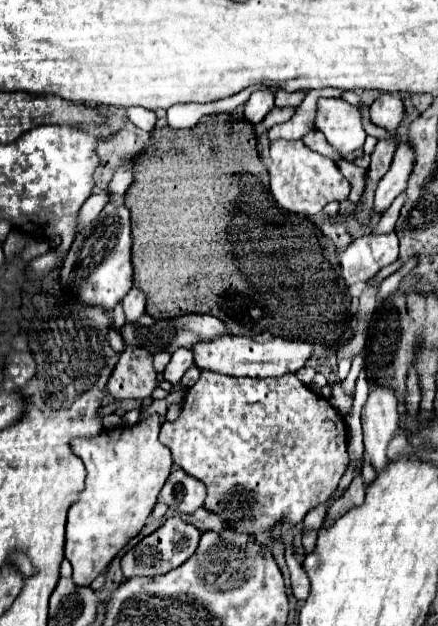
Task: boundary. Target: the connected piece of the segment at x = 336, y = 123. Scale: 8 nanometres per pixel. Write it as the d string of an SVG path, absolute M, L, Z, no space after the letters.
M323 97L317 101L317 107L317 129L325 135L327 143L339 151L341 159L347 159L347 155L363 149L367 133L363 129L361 111L357 107L343 99Z

